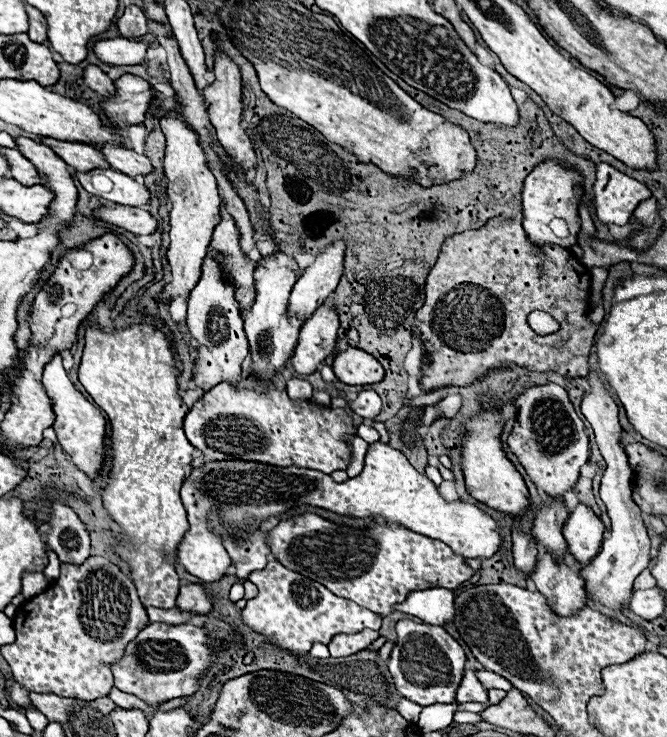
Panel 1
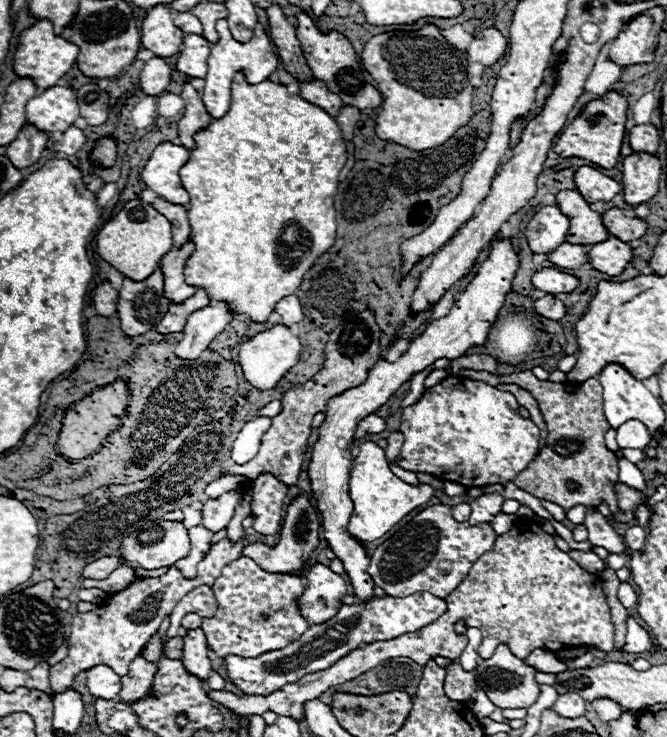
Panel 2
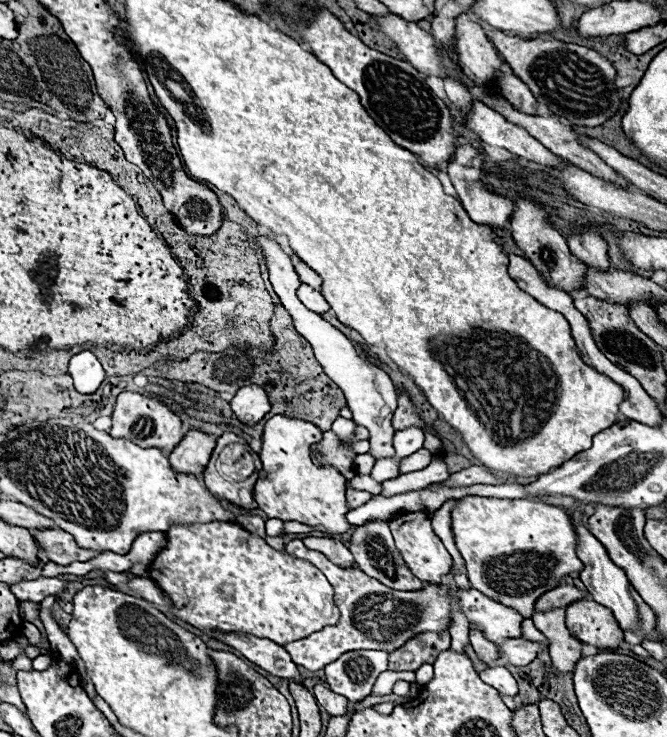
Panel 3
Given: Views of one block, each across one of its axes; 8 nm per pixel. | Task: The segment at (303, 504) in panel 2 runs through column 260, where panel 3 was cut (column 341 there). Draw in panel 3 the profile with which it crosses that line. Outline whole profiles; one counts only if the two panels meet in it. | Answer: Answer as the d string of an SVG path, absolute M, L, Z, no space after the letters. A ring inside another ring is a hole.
M306 537L303 543L311 550L322 552L330 562L340 564L340 568L354 568L354 558L350 554L350 550L339 540L331 537Z

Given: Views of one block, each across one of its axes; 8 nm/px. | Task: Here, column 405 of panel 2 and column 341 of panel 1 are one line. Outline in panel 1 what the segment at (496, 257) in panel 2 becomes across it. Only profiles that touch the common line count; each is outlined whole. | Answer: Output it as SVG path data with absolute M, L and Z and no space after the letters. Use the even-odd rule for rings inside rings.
M348 348L346 352L336 354L334 358L334 374L342 384L348 386L364 386L364 384L376 384L384 378L384 368L374 356L368 352L362 352L360 348Z

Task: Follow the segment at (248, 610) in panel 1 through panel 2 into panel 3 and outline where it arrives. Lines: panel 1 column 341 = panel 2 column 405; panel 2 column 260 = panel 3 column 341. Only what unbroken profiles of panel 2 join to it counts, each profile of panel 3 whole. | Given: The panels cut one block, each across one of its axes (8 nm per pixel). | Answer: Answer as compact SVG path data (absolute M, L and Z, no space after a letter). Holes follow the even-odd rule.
M354 650L326 664L326 682L330 690L350 702L370 696L376 678L388 670L388 654L382 650Z

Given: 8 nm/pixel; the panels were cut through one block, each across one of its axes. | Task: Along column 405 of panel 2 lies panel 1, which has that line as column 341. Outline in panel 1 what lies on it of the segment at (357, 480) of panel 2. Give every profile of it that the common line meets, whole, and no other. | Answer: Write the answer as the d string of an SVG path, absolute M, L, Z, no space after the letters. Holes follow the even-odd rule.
M382 442L370 444L364 458L364 470L356 478L348 478L340 484L328 474L310 468L272 466L248 460L220 460L194 468L184 480L180 494L188 512L190 530L180 544L178 560L192 576L204 582L222 580L232 564L232 558L224 548L224 538L208 528L208 516L212 510L218 510L216 520L230 530L234 540L240 536L250 536L252 528L258 528L262 520L286 514L306 504L350 518L382 516L388 524L400 524L422 536L442 540L464 558L490 558L500 546L498 524L486 512L462 500L446 502L438 494L436 486L424 474L418 474L402 452Z

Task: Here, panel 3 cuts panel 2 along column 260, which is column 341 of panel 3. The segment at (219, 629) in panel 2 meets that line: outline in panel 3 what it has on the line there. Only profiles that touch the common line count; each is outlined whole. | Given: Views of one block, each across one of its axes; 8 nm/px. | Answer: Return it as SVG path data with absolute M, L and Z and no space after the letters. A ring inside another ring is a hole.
M292 540L286 544L286 550L294 558L302 558L312 562L322 574L326 574L328 582L332 584L336 596L336 606L340 608L340 622L336 626L328 626L320 632L312 632L308 638L294 640L290 644L284 644L288 654L298 666L304 666L306 670L320 670L342 652L350 650L382 650L392 652L394 648L400 648L408 638L420 634L420 632L440 632L448 630L450 624L450 598L446 586L434 586L426 584L418 592L398 592L392 588L386 588L378 580L366 576L358 568L340 568L332 564L326 556L320 552L308 550L302 540Z

